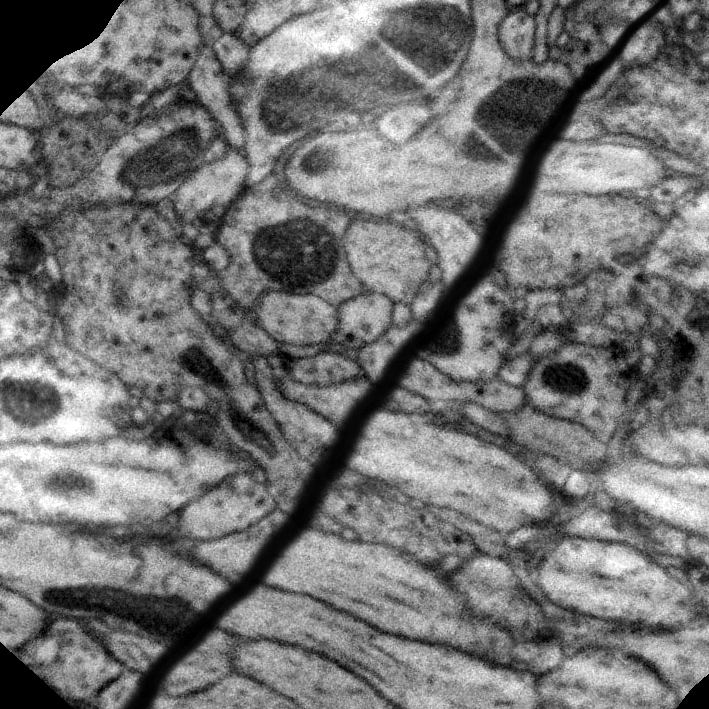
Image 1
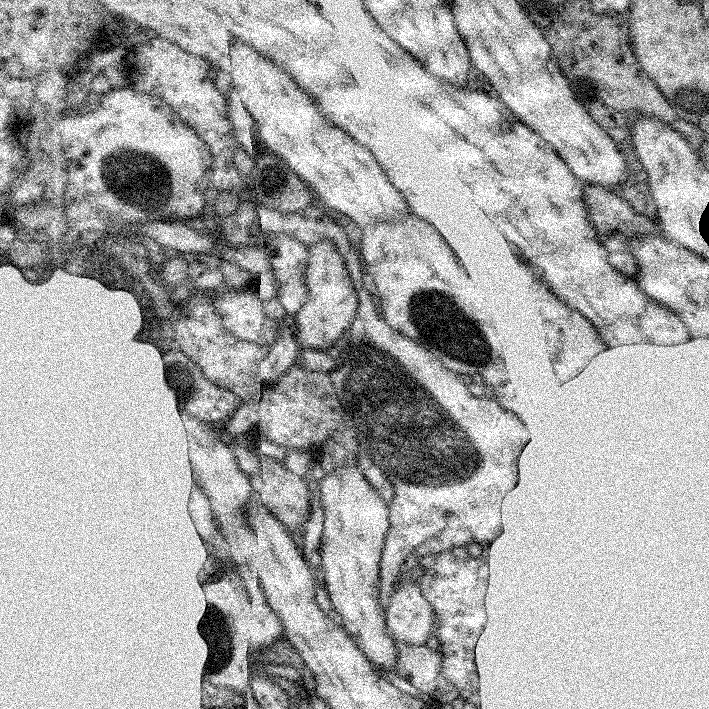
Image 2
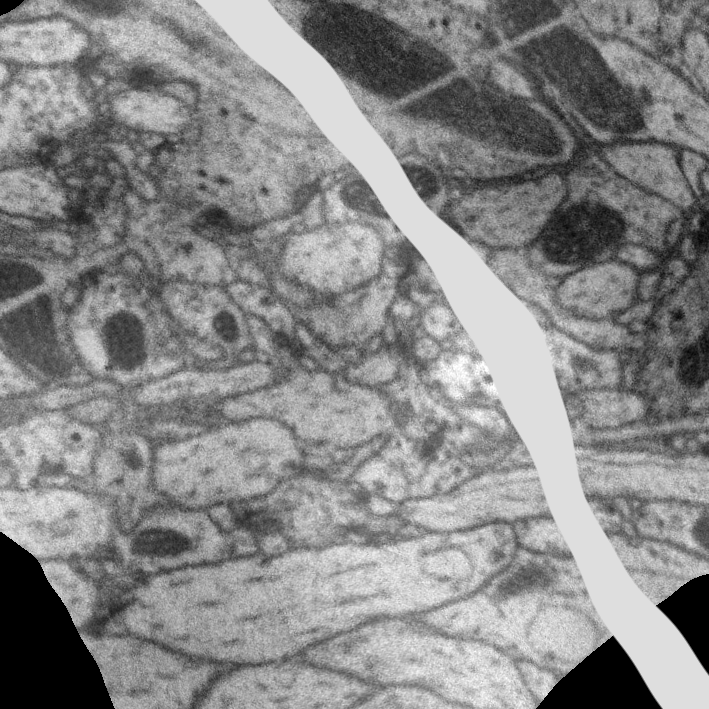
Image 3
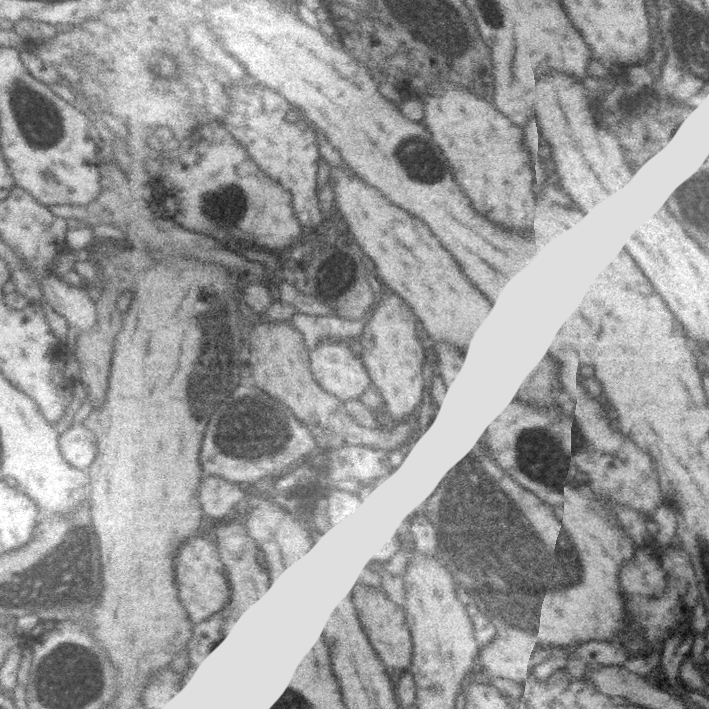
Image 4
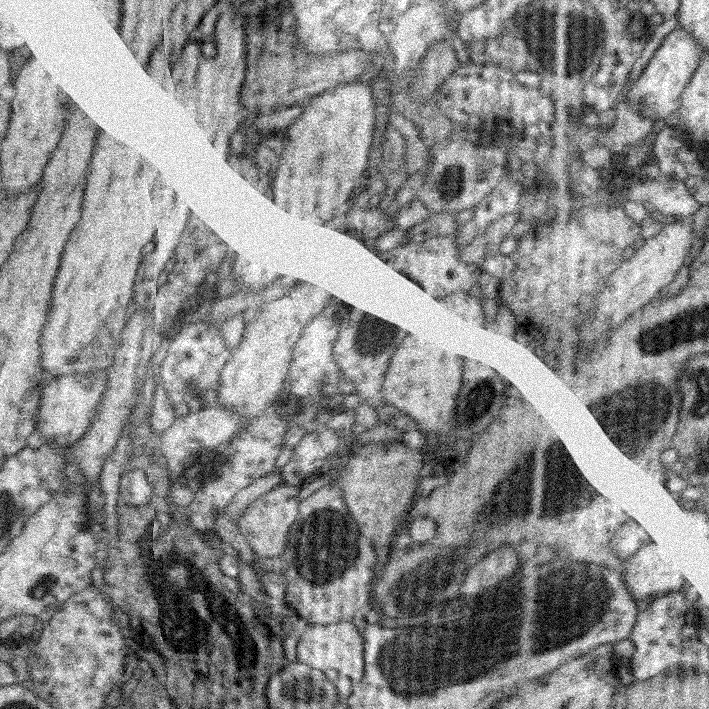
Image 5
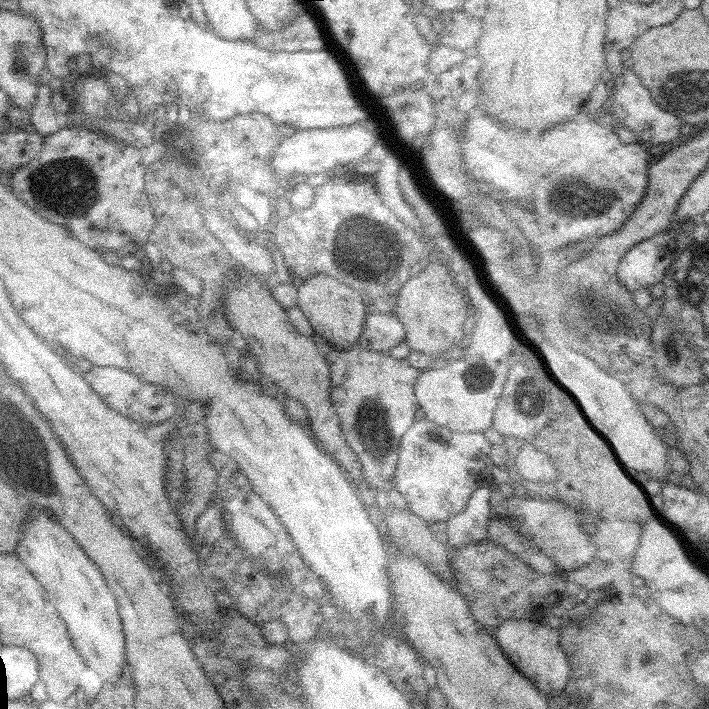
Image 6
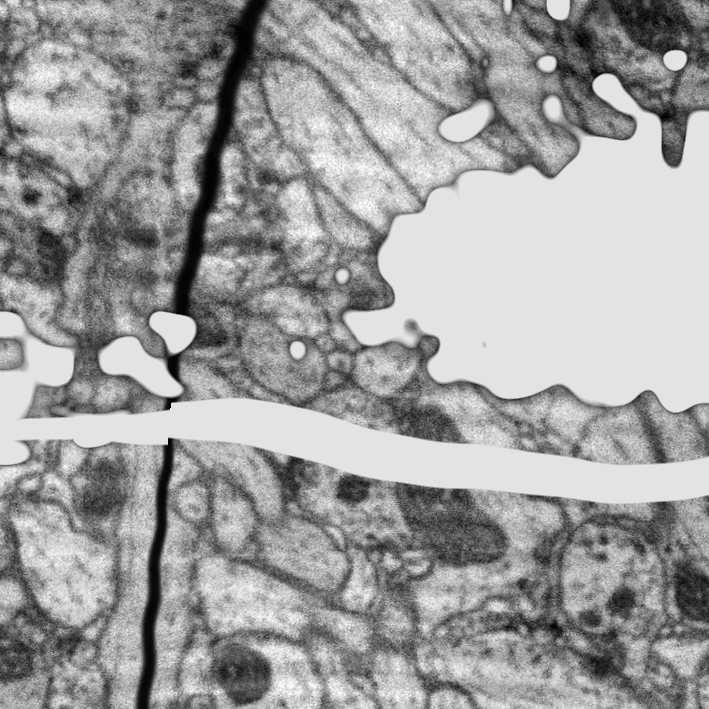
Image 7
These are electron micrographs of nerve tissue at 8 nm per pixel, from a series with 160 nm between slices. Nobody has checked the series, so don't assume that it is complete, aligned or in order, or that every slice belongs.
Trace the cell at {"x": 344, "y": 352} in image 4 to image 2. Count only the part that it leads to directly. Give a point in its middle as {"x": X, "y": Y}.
{"x": 248, "y": 315}

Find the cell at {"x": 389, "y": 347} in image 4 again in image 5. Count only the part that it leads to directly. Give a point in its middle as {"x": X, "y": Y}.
{"x": 263, "y": 524}

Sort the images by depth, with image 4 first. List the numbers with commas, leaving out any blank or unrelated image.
4, 2, 7, 6, 1, 5, 3

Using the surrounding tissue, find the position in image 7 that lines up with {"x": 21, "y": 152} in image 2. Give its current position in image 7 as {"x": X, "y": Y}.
{"x": 118, "y": 145}

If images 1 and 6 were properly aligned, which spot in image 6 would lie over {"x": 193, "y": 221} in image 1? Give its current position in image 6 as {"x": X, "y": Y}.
{"x": 316, "y": 163}

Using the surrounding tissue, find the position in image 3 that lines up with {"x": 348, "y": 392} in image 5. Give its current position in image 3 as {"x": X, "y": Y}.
{"x": 391, "y": 320}

